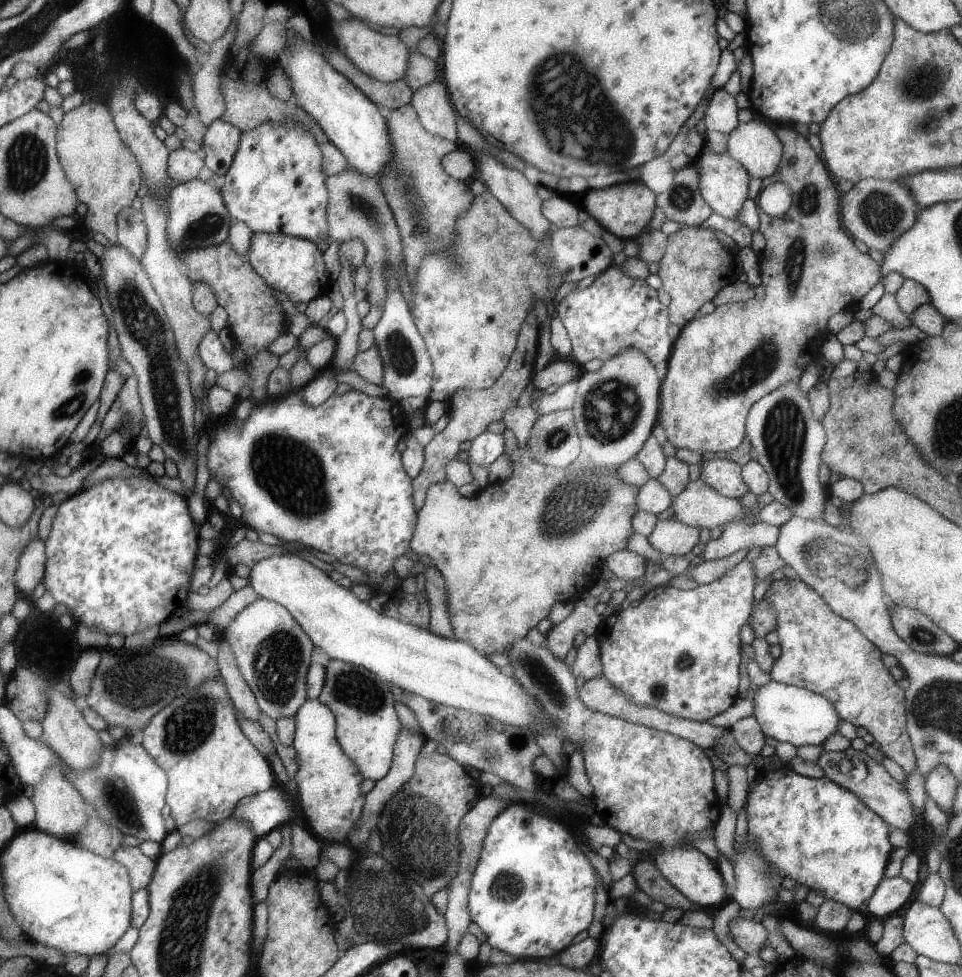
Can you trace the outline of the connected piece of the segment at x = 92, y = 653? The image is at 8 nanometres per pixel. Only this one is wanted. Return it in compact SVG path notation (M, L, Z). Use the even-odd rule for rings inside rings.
M104 647L85 649L75 664L70 678L70 686L82 704L87 703L88 697L93 691L93 682L103 662L104 650Z

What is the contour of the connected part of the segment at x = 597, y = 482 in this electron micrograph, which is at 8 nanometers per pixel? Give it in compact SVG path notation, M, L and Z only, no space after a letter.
M505 429L505 452L510 455L512 460L513 472L506 481L494 484L488 483L473 498L467 498L458 493L458 486L450 481L440 481L430 485L425 496L424 504L418 511L416 531L414 531L411 548L418 555L427 554L433 558L437 564L438 570L444 577L447 588L447 603L453 626L454 639L464 641L473 645L486 656L494 653L506 653L509 646L515 643L516 639L521 639L524 635L532 630L540 620L547 618L550 610L558 603L572 601L582 598L593 584L602 578L602 567L605 560L613 552L626 549L627 538L635 532L631 518L638 511L637 495L640 488L634 485L624 484L616 475L615 470L607 468L598 468L598 466L574 466L569 464L566 468L549 467L540 464L534 460L532 452L527 446L520 446L517 442L517 436L512 430Z

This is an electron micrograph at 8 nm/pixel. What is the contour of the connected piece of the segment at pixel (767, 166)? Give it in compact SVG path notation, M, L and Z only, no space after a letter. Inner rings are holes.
M767 120L740 123L728 136L727 153L745 165L754 178L773 175L784 158L784 142Z

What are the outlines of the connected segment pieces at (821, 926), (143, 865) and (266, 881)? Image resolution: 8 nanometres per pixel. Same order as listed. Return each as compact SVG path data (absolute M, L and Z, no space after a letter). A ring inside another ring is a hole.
M825 899L816 913L812 928L824 935L836 934L846 928L852 909L841 902Z
M126 847L115 854L115 859L125 864L132 873L132 887L134 891L147 887L157 868L157 861L144 856L140 847Z
M285 824L281 827L281 845L278 848L274 848L273 854L266 864L254 870L251 874L255 906L258 901L264 901L268 896L269 886L276 880L283 862L292 854L291 831L290 824Z

